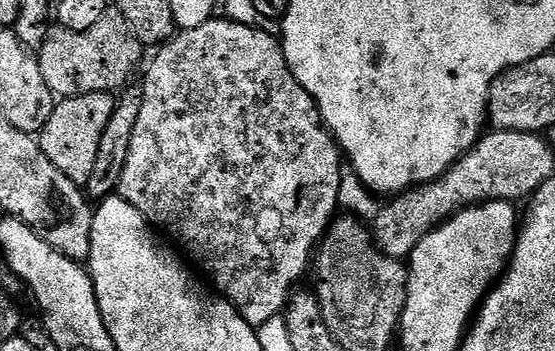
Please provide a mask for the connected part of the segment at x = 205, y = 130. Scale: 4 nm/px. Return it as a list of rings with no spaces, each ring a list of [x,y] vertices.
[[[213,19],[202,23],[202,27],[197,29],[177,32],[173,41],[165,40],[155,50],[156,58],[149,63],[148,74],[142,84],[142,111],[138,111],[138,123],[134,123],[134,133],[130,135],[126,167],[122,171],[118,190],[119,196],[133,205],[148,220],[149,225],[161,234],[169,233],[200,264],[201,271],[216,284],[215,292],[229,301],[240,312],[240,317],[253,327],[265,325],[270,319],[283,314],[290,294],[296,287],[292,285],[299,283],[300,276],[307,269],[309,272],[310,258],[330,224],[336,200],[339,202],[342,197],[342,150],[331,133],[324,128],[312,96],[300,86],[298,79],[294,79],[286,63],[283,44],[277,38],[275,41],[262,28],[239,25],[227,19]]]

